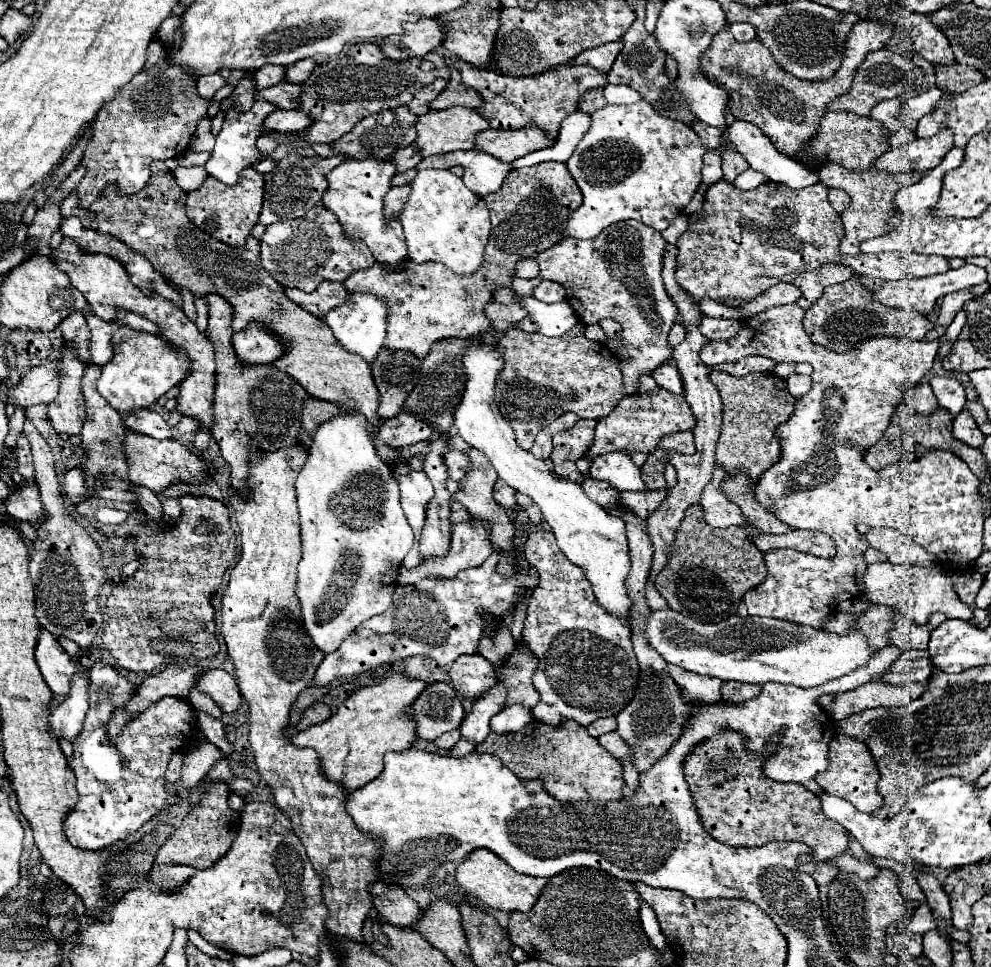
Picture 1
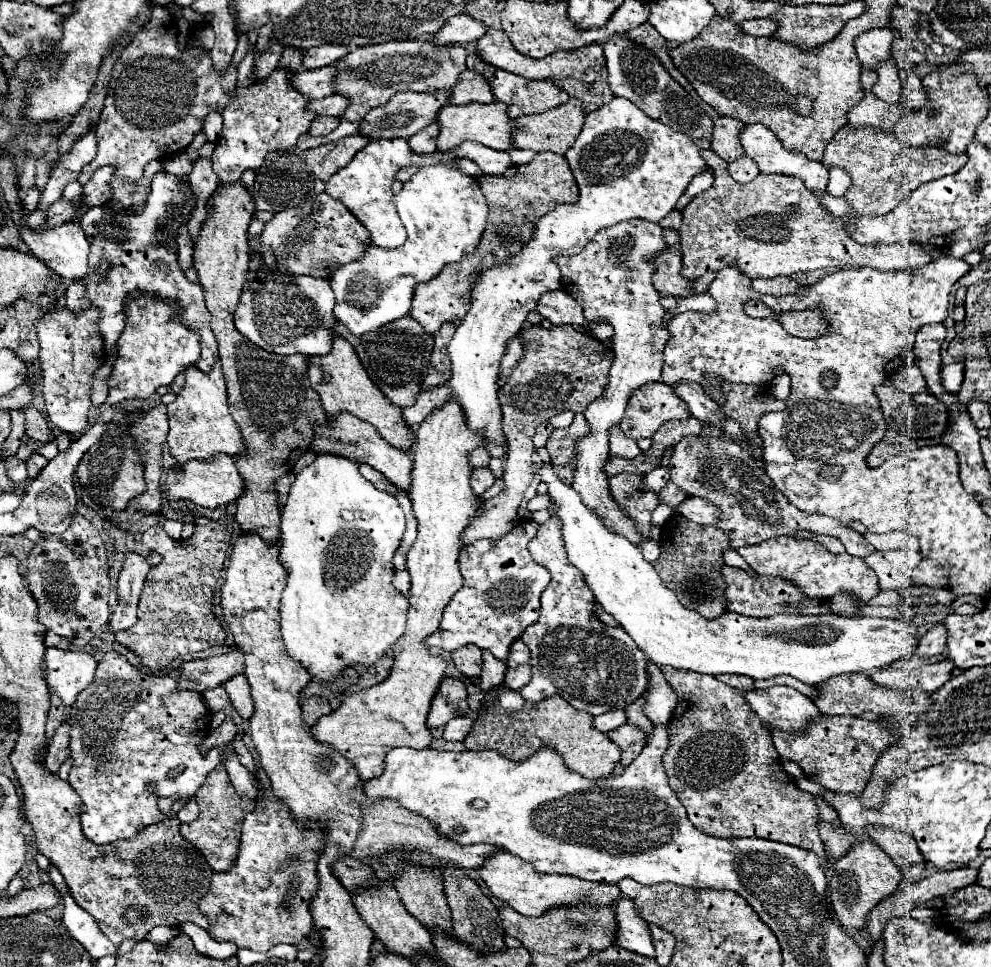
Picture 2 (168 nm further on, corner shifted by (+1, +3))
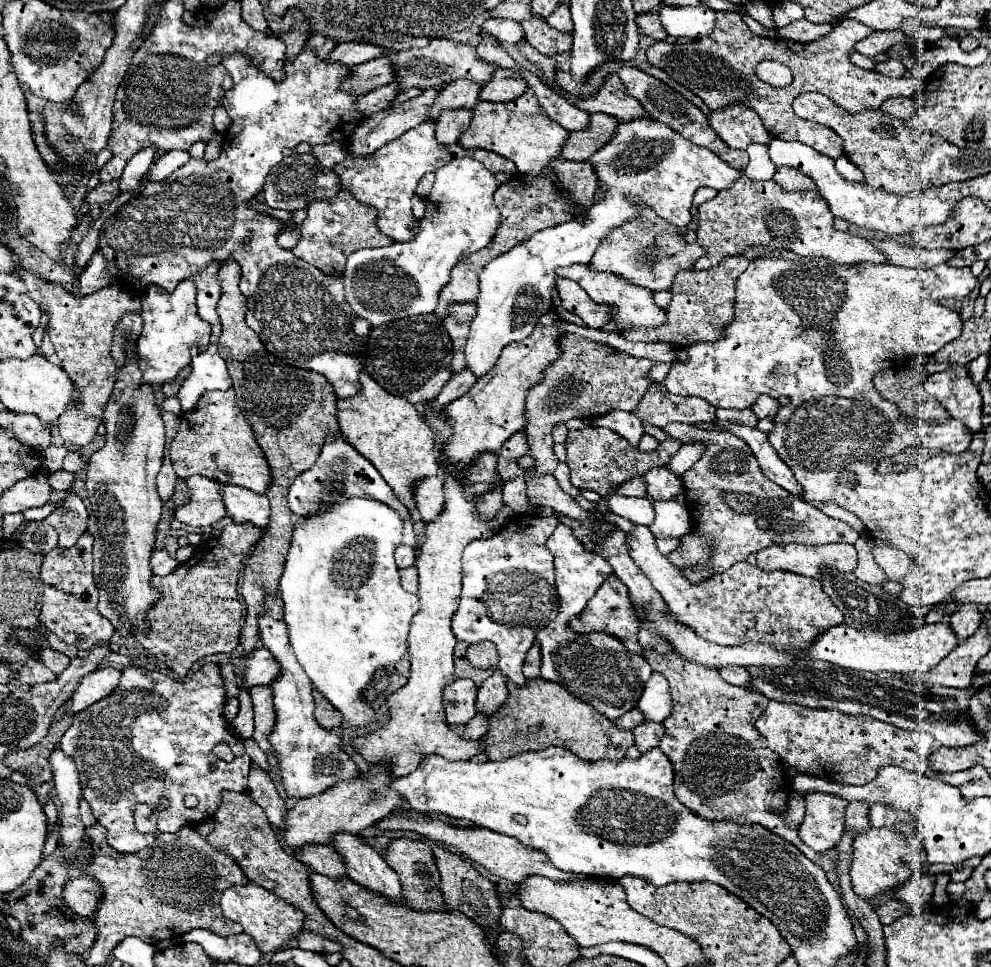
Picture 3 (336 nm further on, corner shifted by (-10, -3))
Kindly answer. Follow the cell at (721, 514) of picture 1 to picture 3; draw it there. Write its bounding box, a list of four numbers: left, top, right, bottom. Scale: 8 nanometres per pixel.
[874,546,910,582]

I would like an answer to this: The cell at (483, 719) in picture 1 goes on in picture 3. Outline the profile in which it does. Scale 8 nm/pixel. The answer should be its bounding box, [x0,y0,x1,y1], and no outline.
[524,644,540,680]

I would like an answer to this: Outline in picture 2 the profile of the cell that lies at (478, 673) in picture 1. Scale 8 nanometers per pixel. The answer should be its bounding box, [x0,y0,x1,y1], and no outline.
[451,646,481,678]

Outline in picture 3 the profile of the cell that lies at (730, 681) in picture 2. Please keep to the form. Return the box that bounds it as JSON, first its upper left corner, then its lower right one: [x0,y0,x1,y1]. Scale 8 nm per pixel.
[720,666,750,686]

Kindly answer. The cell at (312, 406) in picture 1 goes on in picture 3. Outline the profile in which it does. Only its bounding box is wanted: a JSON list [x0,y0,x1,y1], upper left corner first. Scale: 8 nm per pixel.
[414,474,444,522]

